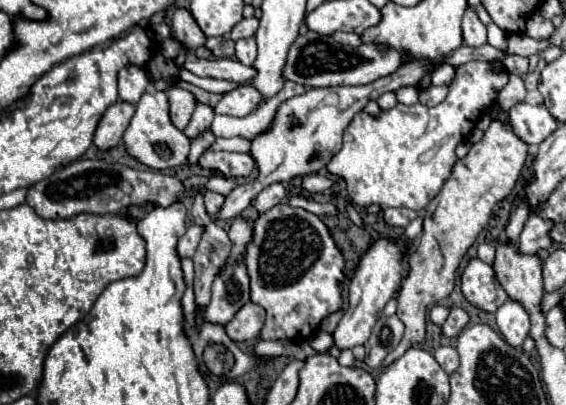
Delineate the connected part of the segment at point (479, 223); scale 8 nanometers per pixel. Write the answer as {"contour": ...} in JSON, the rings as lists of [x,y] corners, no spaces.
{"contour":[[[492,121],[490,129],[484,133],[480,143],[474,143],[464,159],[454,163],[446,185],[430,201],[424,211],[424,231],[418,247],[410,253],[408,277],[402,281],[402,293],[398,299],[398,317],[406,327],[400,345],[384,359],[384,367],[404,355],[414,343],[424,341],[426,335],[426,311],[434,301],[442,301],[454,289],[456,269],[466,255],[468,247],[474,243],[476,235],[486,227],[492,207],[502,201],[514,187],[520,169],[524,167],[528,155],[528,145],[520,141],[512,127],[500,121]]]}

